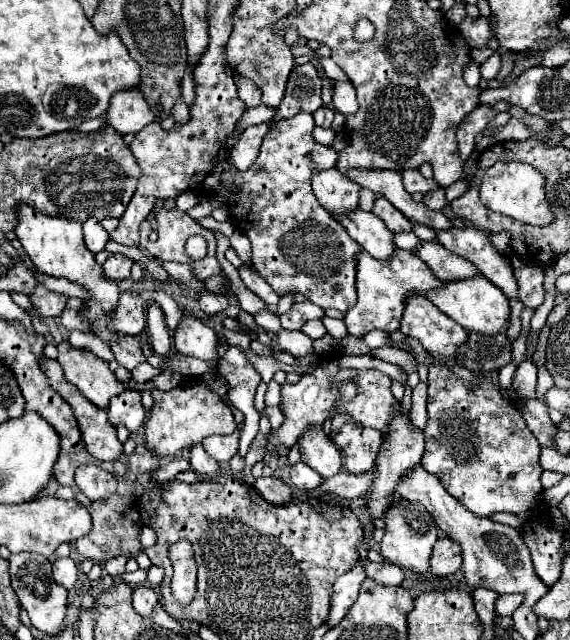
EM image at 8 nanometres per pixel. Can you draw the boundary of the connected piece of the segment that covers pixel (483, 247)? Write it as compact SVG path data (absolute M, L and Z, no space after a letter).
M465 227L453 231L437 231L439 243L445 245L455 255L471 261L491 283L495 283L509 299L517 299L517 279L513 267L505 255L495 251L489 241L489 235L477 227Z

